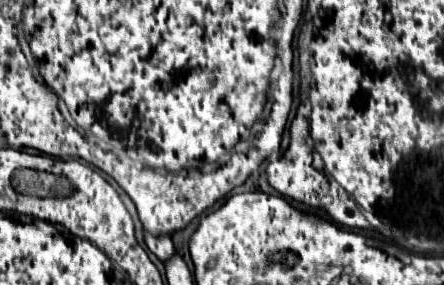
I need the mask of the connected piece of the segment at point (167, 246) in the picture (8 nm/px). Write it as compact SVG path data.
M144 234L144 240L146 240L146 246L150 248L152 254L156 254L162 262L166 262L168 258L172 258L176 252L174 252L174 246L172 246L172 240L168 236L152 236L152 234Z

